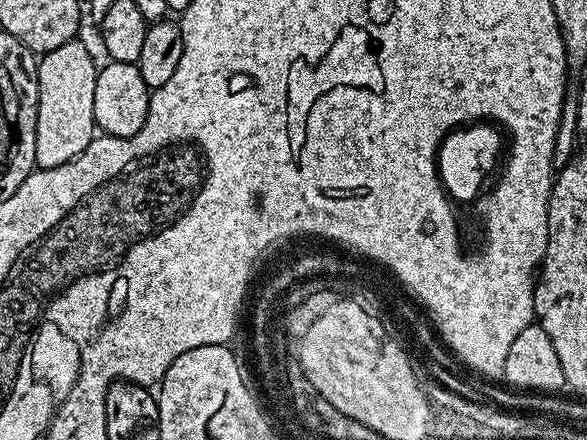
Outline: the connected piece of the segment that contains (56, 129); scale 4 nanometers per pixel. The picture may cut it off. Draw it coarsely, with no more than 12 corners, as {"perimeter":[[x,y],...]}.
{"perimeter":[[74,39],[37,63],[35,159],[93,142],[98,69]]}

